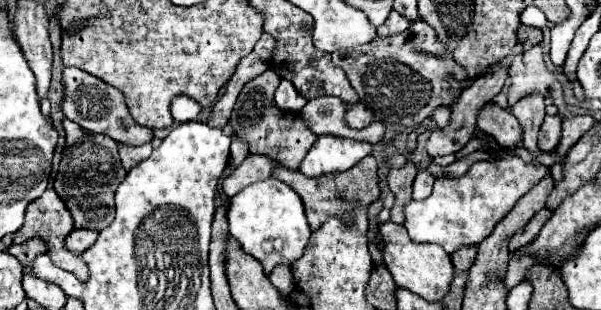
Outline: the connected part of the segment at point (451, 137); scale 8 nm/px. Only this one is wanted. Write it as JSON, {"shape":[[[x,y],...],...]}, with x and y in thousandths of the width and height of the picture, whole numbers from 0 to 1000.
{"shape":[[[824,210],[820,223],[814,223],[810,235],[804,235],[797,255],[790,255],[784,268],[780,287],[774,287],[760,326],[760,339],[750,352],[750,403],[740,410],[740,416],[727,416],[717,429],[714,455],[710,455],[710,494],[717,506],[727,506],[727,500],[747,500],[747,494],[760,494],[764,481],[770,481],[777,468],[777,455],[784,448],[784,435],[790,429],[790,384],[794,384],[794,365],[797,352],[817,326],[834,287],[837,287],[837,268],[844,255],[844,223],[834,216],[834,210]]]}

